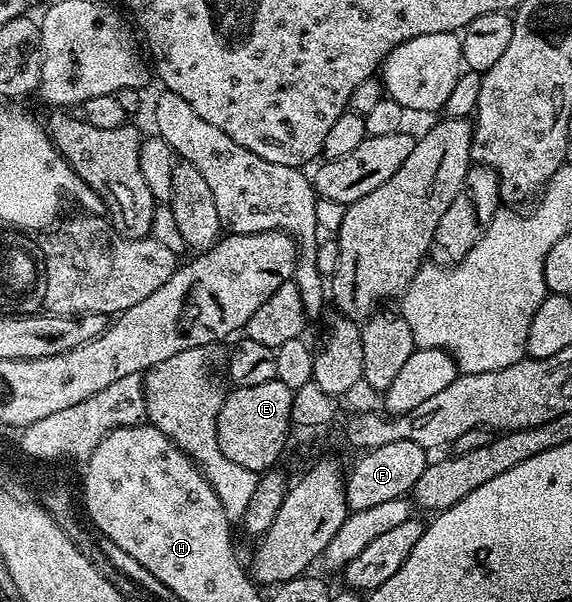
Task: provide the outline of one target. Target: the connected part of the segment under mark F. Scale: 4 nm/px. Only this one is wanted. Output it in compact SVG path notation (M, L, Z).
M403 440L402 442L386 442L386 446L369 448L364 456L346 472L344 493L349 509L353 512L366 510L370 506L378 506L382 502L390 502L390 498L407 497L412 491L414 482L422 478L422 470L430 463L429 453L418 442Z

